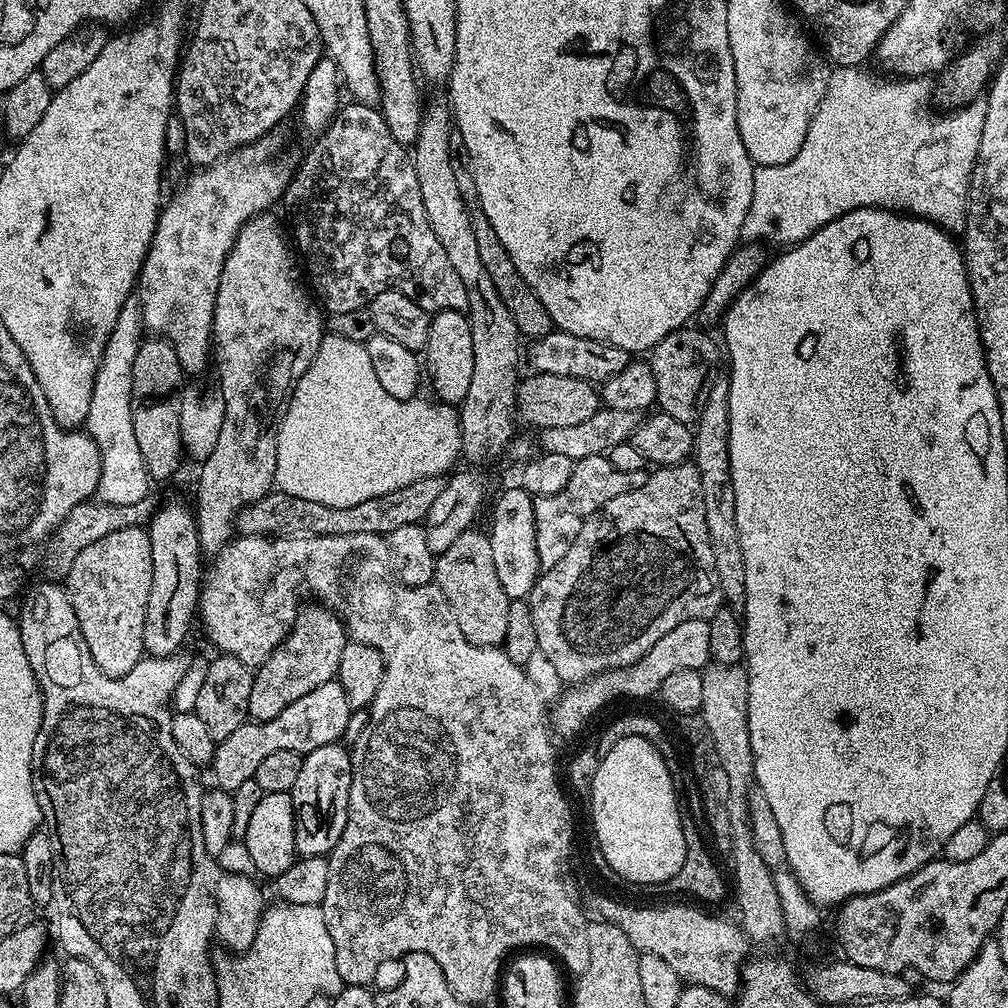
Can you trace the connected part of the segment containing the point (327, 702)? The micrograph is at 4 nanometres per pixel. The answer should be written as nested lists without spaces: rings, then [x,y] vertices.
[[[334,679],[310,690],[310,694],[298,698],[298,702],[290,702],[290,706],[286,706],[278,718],[245,722],[216,745],[216,753],[210,765],[212,776],[216,779],[213,780],[215,787],[230,793],[236,792],[242,782],[255,777],[258,765],[269,754],[278,754],[278,750],[294,750],[303,754],[318,750],[318,746],[343,741],[346,722],[350,722],[352,710],[346,698],[346,690],[342,690],[339,679]]]

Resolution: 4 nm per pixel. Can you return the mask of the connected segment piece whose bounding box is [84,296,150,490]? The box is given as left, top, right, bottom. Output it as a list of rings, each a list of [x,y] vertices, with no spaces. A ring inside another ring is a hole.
[[[131,296],[123,304],[114,330],[108,335],[99,360],[98,373],[95,375],[89,413],[84,423],[100,454],[99,484],[104,484],[104,480],[114,480],[118,482],[118,490],[150,490],[150,477],[138,441],[135,440],[134,422],[131,421],[130,413],[134,358],[137,357],[143,330],[139,299]]]

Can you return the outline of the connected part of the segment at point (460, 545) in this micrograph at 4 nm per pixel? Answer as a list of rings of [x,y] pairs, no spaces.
[[[464,532],[453,542],[450,550],[436,556],[434,583],[444,592],[445,602],[452,607],[458,630],[466,634],[474,646],[495,648],[503,645],[506,638],[506,614],[508,595],[498,582],[498,570],[494,570],[494,550],[490,550],[488,532]]]

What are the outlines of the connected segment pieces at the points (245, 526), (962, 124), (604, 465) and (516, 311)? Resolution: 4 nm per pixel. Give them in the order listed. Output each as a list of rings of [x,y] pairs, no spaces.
[[[427,476],[418,478],[418,482],[410,482],[410,486],[402,486],[390,494],[382,494],[378,498],[366,498],[366,502],[358,502],[358,506],[322,506],[322,502],[310,502],[307,498],[294,498],[294,494],[286,494],[273,490],[248,504],[236,515],[235,531],[241,536],[337,536],[338,534],[374,534],[384,536],[398,530],[398,526],[420,524],[428,517],[430,506],[442,494],[444,476]]]
[[[833,67],[828,74],[826,94],[816,105],[816,113],[806,130],[806,138],[790,162],[778,166],[759,166],[754,171],[754,194],[750,198],[750,210],[746,210],[746,222],[741,226],[740,238],[744,242],[765,242],[773,240],[780,246],[799,244],[810,234],[814,234],[822,226],[834,222],[844,212],[855,208],[886,208],[889,212],[898,212],[910,216],[918,216],[922,220],[929,220],[939,225],[946,232],[963,233],[964,220],[968,217],[968,191],[972,181],[972,171],[978,158],[978,146],[982,142],[982,125],[986,123],[987,99],[977,98],[967,101],[963,106],[956,106],[953,112],[932,112],[928,103],[934,100],[934,84],[928,78],[889,78],[887,75],[875,76],[867,72],[867,67],[855,68]]]
[[[607,455],[591,456],[575,461],[570,474],[570,482],[558,490],[558,494],[538,496],[534,499],[534,530],[538,542],[538,558],[541,569],[555,566],[566,555],[566,550],[574,546],[578,538],[578,530],[593,516],[610,498],[618,498],[618,494],[626,494],[642,482],[646,482],[648,472],[625,474],[624,471],[610,466]]]
[[[453,131],[450,138],[450,154],[454,166],[454,178],[458,181],[458,194],[464,199],[464,205],[468,208],[474,238],[478,238],[478,255],[482,257],[482,263],[486,265],[486,271],[490,274],[490,279],[494,282],[499,297],[502,298],[502,302],[506,302],[506,310],[510,310],[521,337],[539,338],[550,334],[554,331],[550,310],[546,310],[546,306],[542,306],[542,302],[538,302],[538,294],[534,294],[534,290],[525,282],[522,274],[518,274],[518,266],[514,266],[514,258],[510,258],[510,254],[506,254],[506,246],[502,246],[498,234],[494,234],[486,214],[480,209],[478,186],[474,186],[474,174],[467,161],[468,151],[462,142],[462,134],[458,131]]]

